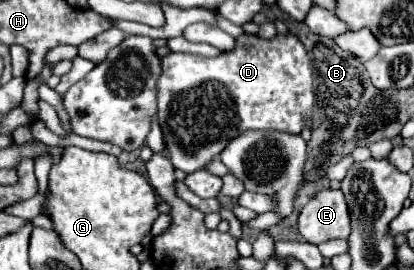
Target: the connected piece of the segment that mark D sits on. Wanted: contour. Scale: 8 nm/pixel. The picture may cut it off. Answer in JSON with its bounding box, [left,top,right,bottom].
[157,33,313,173]

